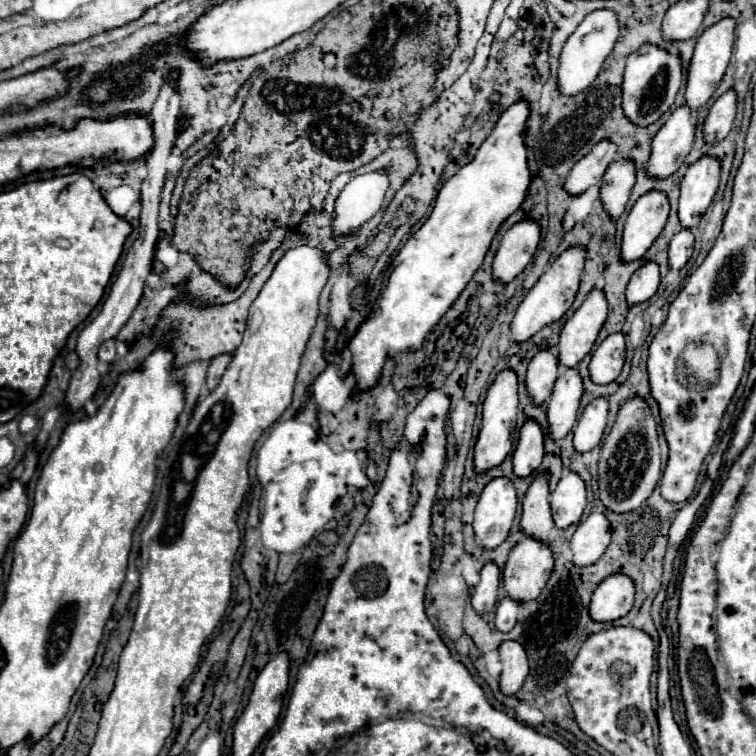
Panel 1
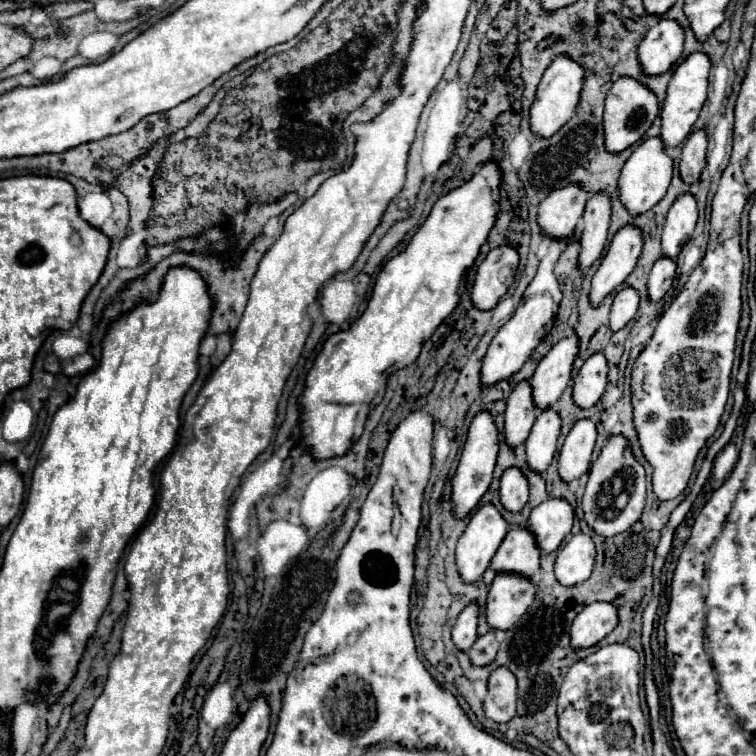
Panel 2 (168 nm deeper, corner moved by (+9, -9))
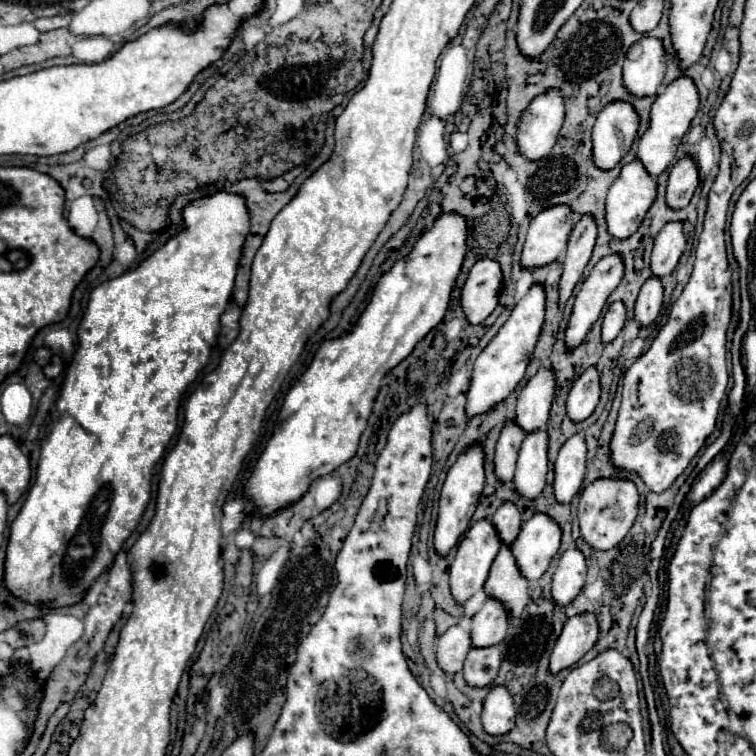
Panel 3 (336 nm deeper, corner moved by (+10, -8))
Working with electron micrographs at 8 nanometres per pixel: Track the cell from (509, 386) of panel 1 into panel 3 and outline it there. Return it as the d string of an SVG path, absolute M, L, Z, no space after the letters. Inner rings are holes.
M472 443L464 453L458 455L456 463L450 467L446 481L442 485L440 493L440 511L438 511L438 521L436 521L436 533L434 533L434 547L440 555L446 555L458 539L466 533L470 519L474 515L474 509L478 505L478 499L484 489L484 447L482 443Z

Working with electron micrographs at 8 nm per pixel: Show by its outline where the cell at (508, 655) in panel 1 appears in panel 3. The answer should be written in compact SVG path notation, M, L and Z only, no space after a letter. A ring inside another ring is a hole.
M504 685L490 687L482 711L484 731L490 735L504 735L514 727L514 719L516 719L516 709L508 687Z

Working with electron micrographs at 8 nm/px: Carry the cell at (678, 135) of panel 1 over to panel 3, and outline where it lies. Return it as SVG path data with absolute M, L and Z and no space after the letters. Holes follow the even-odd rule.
M638 159L624 165L618 179L612 183L612 187L608 191L608 199L606 199L606 223L608 223L610 235L616 239L626 239L626 237L634 235L638 225L646 217L650 205L654 203L656 193L658 193L656 179L646 171L646 167Z

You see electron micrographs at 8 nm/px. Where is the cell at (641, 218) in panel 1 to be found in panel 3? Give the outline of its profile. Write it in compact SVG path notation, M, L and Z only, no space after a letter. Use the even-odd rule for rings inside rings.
M612 253L602 257L592 273L582 283L580 293L574 301L574 315L570 317L570 325L566 331L566 347L576 347L584 341L586 333L600 317L602 307L610 293L620 285L624 277L624 259L620 253Z

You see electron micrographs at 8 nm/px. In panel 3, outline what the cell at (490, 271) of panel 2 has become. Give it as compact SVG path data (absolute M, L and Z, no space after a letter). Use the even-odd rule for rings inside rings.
M480 259L470 269L462 287L462 309L472 325L482 323L496 309L502 277L504 275L496 259Z

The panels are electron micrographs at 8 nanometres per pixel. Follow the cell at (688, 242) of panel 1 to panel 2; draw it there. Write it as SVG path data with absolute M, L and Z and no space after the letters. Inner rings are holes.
M671 258L657 260L657 264L653 266L649 280L647 280L647 292L649 292L651 302L657 302L665 296L665 292L673 284L673 276L675 276L675 260L671 260Z

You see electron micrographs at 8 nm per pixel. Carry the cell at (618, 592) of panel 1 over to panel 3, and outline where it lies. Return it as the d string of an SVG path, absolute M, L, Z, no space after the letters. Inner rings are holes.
M580 613L568 619L560 639L552 649L552 659L550 659L552 671L560 671L580 661L598 641L598 633L600 629L594 613Z

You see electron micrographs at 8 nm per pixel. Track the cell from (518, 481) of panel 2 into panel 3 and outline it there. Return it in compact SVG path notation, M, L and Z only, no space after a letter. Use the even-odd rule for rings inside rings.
M506 501L498 507L498 511L492 515L490 519L494 523L494 527L500 531L500 539L504 539L506 545L512 543L512 539L516 539L518 531L520 531L520 513L516 509L516 505L512 501Z

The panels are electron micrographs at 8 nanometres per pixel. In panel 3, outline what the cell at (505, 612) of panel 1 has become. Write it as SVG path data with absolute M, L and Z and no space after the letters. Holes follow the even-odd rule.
M472 647L464 661L464 679L472 687L486 687L494 681L500 667L500 651L492 647Z

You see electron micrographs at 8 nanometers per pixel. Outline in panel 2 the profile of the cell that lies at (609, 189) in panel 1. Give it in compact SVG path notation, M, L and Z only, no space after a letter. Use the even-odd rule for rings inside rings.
M593 194L587 200L583 212L583 234L579 240L581 250L577 258L577 268L581 268L581 272L587 272L591 264L601 256L603 246L607 242L609 218L611 218L609 198L605 194Z

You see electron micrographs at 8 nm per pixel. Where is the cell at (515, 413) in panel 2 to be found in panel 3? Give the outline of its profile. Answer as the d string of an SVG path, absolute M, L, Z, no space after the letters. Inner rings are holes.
M508 419L502 427L500 439L496 443L496 475L504 481L510 483L514 479L514 469L516 469L516 459L518 451L522 445L526 431L516 423L516 419Z

